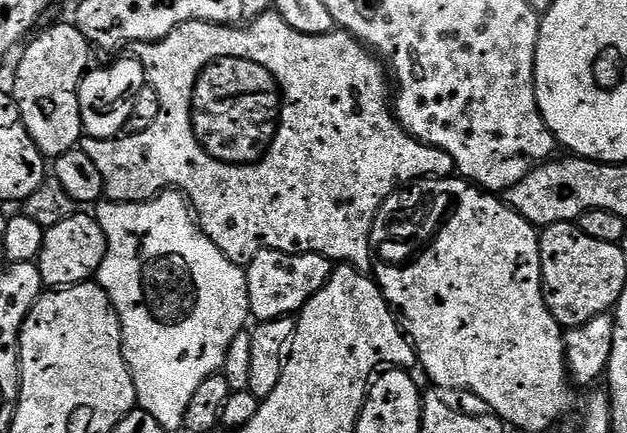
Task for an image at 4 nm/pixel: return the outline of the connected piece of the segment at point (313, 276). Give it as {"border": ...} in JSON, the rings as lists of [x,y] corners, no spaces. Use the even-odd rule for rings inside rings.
{"border":[[[262,248],[245,265],[247,273],[247,297],[251,307],[250,315],[256,321],[276,320],[282,316],[294,317],[327,285],[333,271],[332,261],[323,257],[322,252],[278,252]]]}

